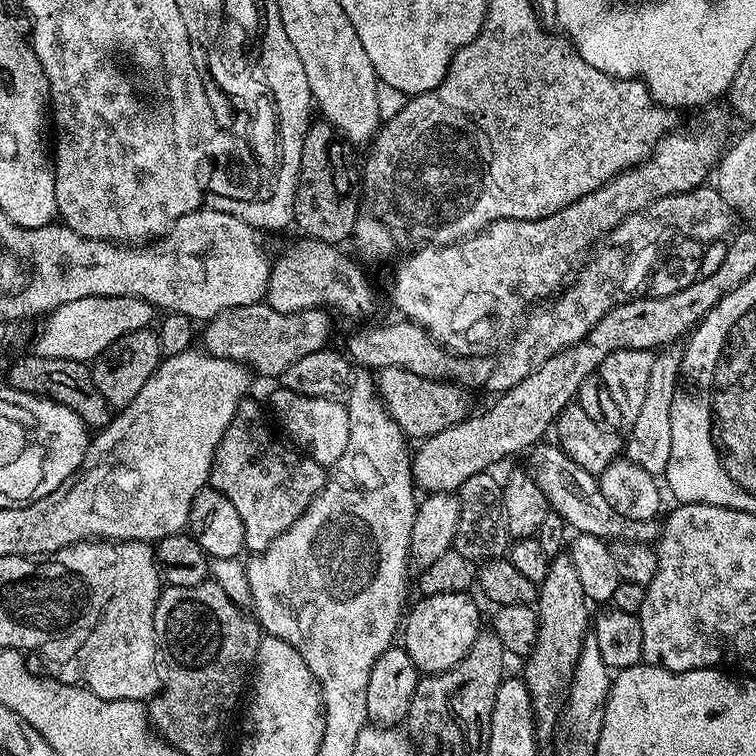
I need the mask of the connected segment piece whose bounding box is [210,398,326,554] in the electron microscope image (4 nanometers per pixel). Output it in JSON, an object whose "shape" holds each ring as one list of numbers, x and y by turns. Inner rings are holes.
{"shape":[[245,398,234,414,212,463,211,487,230,498,234,510,242,517,244,547,249,553,267,550,310,506,310,502,324,488,325,465,311,460,299,451,287,452,272,445,272,432,260,417,260,408]]}

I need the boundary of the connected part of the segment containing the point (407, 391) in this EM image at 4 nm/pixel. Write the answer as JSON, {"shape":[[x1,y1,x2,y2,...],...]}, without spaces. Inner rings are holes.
{"shape":[[381,368,375,377,375,382,376,391,380,394,384,409,390,414,390,418,394,418,396,425,404,431,405,437,433,436,450,426,461,424,470,415,467,398,459,392,461,391,459,387,451,383,419,376,405,368]]}

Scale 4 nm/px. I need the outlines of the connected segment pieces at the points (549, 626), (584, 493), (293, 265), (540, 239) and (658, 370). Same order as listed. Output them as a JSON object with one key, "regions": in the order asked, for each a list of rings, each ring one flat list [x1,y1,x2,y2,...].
{"regions":[[[571,555,551,557,546,578,538,586,538,599,534,607,538,617,538,638,532,653,523,661,522,679,530,690,537,741,548,742,564,709,564,700,568,696,574,666,582,654,584,638,590,632,590,604,584,599,582,581,578,578,578,570,574,570]],[[541,442,527,453,526,471,534,478,534,482,538,482,538,490,546,494,551,511,560,515,573,533,590,534,605,542,647,546,655,545,659,541,661,525,656,520,631,520,618,514,618,510,614,510,614,506,606,502,606,494,602,494,599,479,582,470,582,466,570,459,563,448,555,443,548,443]],[[300,238,293,248,288,248,280,257,275,257,266,303,279,312,305,312,311,308,323,308,331,310,337,317,349,316,352,320,370,315,372,292,368,289,364,272,356,268,350,257,340,256,340,251,334,244]],[[720,106,709,107,705,111,709,112,701,118,700,124,694,125,693,128,681,127,679,130,667,132,658,142,658,146,654,146,652,154,644,159,643,164,635,164,628,171,620,172,598,190,586,194,578,202,546,218,499,220,465,240,439,246,420,246,409,251,412,253,402,257,392,272,393,306,400,311,399,315,403,319,421,324,424,331,444,351,451,352,454,356,484,358,495,353,513,335,521,317,533,306,555,297,569,283,570,277,577,271,581,261,589,255,593,245,603,241,628,215,642,210,652,200,699,188,707,181,704,180,707,176,709,179,713,175,730,140,729,113,724,113,716,107]],[[664,350,653,355,650,366,650,386,646,386,646,399,642,402,642,411,638,418,630,422,632,428,626,432,626,456,634,461,642,470,655,478,663,477,670,460,670,406,674,402,674,394,680,383,679,351]]]}

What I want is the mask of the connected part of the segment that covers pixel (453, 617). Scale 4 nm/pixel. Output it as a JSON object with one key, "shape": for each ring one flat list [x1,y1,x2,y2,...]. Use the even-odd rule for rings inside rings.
{"shape":[[468,592,434,594,417,599,417,604,407,609,402,624,402,647,414,658,414,666,421,673,450,670,474,646,476,636,482,630,480,608,471,600]]}

